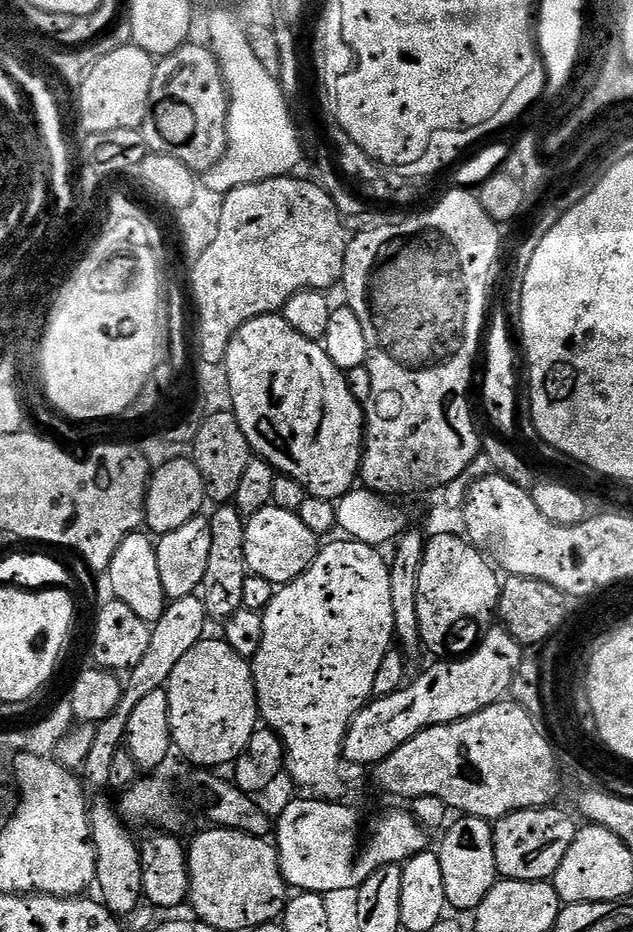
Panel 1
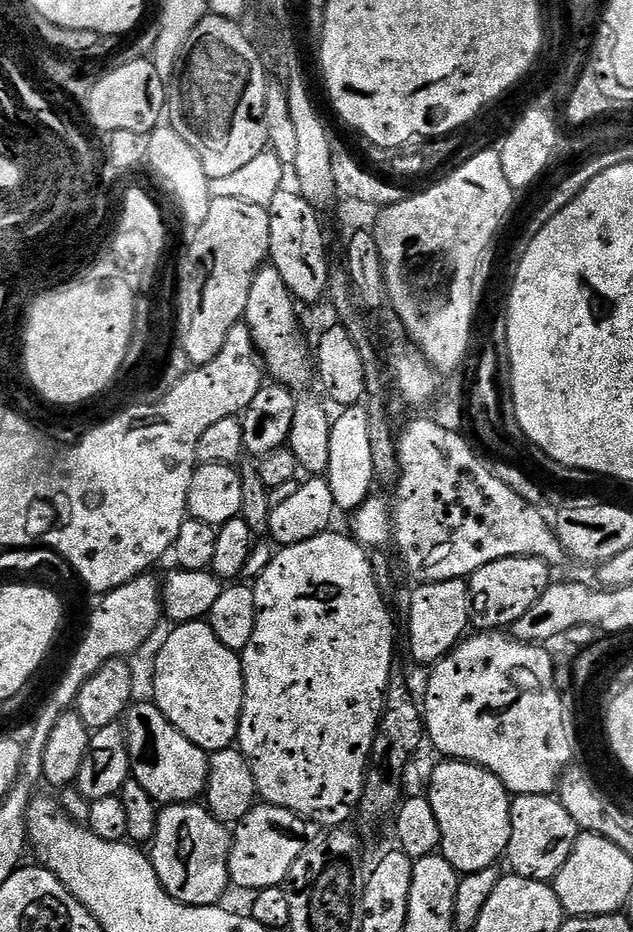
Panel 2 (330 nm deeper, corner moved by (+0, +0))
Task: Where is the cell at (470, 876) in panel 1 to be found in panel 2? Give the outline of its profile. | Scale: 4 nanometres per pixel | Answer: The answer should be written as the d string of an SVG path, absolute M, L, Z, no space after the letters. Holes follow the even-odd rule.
M445 759L432 772L426 795L434 806L438 830L442 830L440 852L457 872L467 874L486 870L508 851L512 800L500 779L490 770L461 760Z

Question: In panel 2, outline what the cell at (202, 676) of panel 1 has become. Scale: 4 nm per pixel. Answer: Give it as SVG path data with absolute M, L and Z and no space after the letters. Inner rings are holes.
M192 620L188 624L177 624L171 629L173 632L164 640L164 645L160 648L160 653L156 656L156 677L152 680L152 696L156 707L162 710L162 714L171 722L175 728L182 734L186 734L186 738L190 738L190 742L194 742L194 746L198 746L206 753L214 753L223 748L231 748L237 743L240 734L240 715L242 714L242 706L244 705L244 671L240 665L240 656L230 651L226 646L222 646L222 642L218 642L218 634L214 634L211 624L204 620Z

